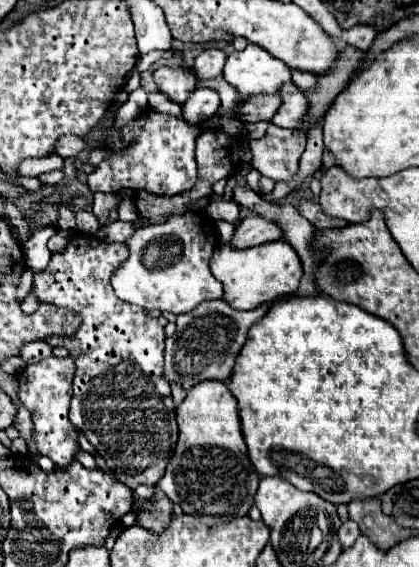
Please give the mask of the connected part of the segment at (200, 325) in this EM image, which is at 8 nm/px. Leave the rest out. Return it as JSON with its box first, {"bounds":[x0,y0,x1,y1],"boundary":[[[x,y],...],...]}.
{"bounds":[164,300,250,390],"boundary":[[[212,300],[200,304],[190,314],[182,314],[176,320],[176,334],[166,338],[164,372],[170,382],[180,382],[184,390],[198,384],[198,380],[228,380],[232,376],[234,358],[246,342],[250,320],[244,320],[244,312],[232,308],[226,300]]]}

